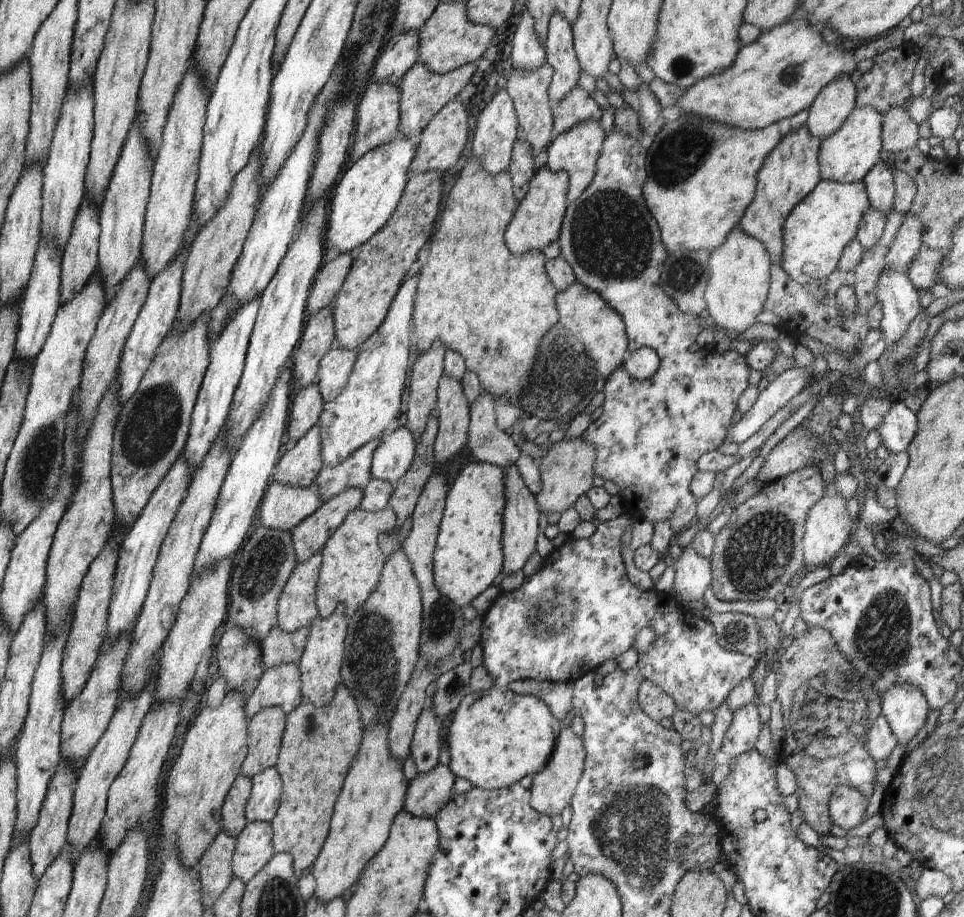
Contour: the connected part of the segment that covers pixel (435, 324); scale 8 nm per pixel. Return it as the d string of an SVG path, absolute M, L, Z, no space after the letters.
M472 154L446 198L440 224L430 240L428 264L418 280L412 320L412 337L419 353L427 351L434 341L442 342L446 349L455 350L464 358L466 368L474 372L494 399L507 396L516 407L520 407L521 392L535 372L540 339L559 319L555 307L558 291L546 274L542 251L515 255L504 244L506 227L518 203L510 173L506 170L491 175Z

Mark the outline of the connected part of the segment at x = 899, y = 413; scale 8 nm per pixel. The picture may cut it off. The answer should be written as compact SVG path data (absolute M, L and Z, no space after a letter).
M902 399L899 402L892 401L890 410L877 430L881 444L884 444L890 453L906 451L919 430L916 413L908 409Z

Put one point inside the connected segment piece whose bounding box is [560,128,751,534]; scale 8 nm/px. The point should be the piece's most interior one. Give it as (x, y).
(651, 433)

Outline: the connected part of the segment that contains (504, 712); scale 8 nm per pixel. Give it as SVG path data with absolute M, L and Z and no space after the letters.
M496 685L466 695L454 711L449 727L449 769L456 777L465 778L474 787L481 789L501 789L518 783L524 776L534 776L546 768L553 753L560 721L539 699L530 695L519 695L508 688Z

